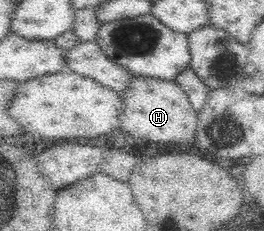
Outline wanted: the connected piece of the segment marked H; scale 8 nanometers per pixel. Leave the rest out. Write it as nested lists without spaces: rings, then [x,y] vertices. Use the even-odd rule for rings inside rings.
[[[132,77],[128,86],[120,92],[120,100],[124,102],[120,128],[136,138],[144,138],[148,142],[186,142],[194,140],[196,112],[188,100],[188,95],[174,81],[158,80],[157,78]]]

